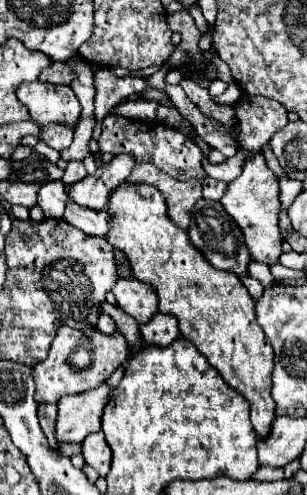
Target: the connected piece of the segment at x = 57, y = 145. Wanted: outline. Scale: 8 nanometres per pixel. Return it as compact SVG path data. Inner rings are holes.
M47 124L41 130L43 130L41 140L47 142L55 150L67 148L71 144L71 138L73 138L73 132L75 132L75 128L65 128L61 124Z

